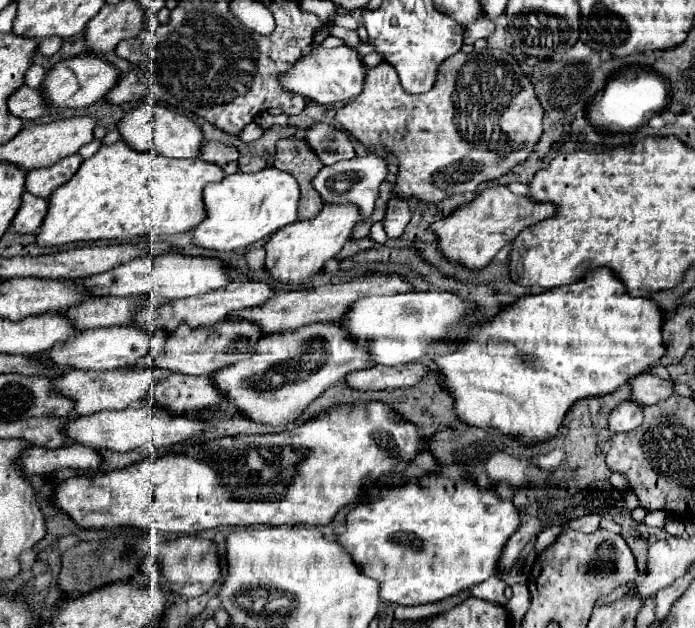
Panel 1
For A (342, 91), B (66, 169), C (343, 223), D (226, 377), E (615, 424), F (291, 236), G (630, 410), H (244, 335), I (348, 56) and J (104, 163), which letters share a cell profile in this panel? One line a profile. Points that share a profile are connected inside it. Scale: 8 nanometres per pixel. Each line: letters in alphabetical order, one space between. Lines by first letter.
A I
B
C F
D
E G
H
J

